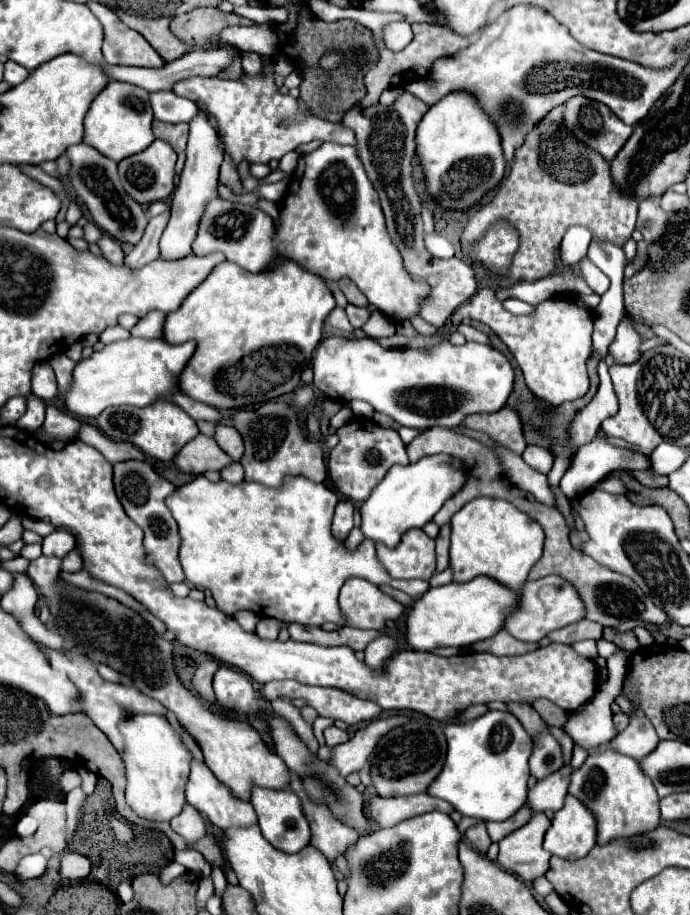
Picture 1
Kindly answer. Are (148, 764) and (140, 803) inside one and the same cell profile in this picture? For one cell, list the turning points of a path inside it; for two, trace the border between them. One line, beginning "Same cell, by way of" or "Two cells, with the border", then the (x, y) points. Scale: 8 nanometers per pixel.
Same cell, by way of (142, 784)

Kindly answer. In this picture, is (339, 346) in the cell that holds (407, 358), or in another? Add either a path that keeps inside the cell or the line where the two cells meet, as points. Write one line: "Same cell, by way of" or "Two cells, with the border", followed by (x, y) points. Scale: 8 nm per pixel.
Same cell, by way of (408, 363), (378, 367)

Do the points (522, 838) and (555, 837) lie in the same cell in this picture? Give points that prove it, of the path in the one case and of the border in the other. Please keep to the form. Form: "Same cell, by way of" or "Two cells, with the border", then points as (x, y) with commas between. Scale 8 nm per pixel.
Two cells, with the border (551, 821), (551, 826), (549, 827), (547, 833), (545, 833), (545, 838), (542, 846), (543, 849), (546, 849), (552, 856)

